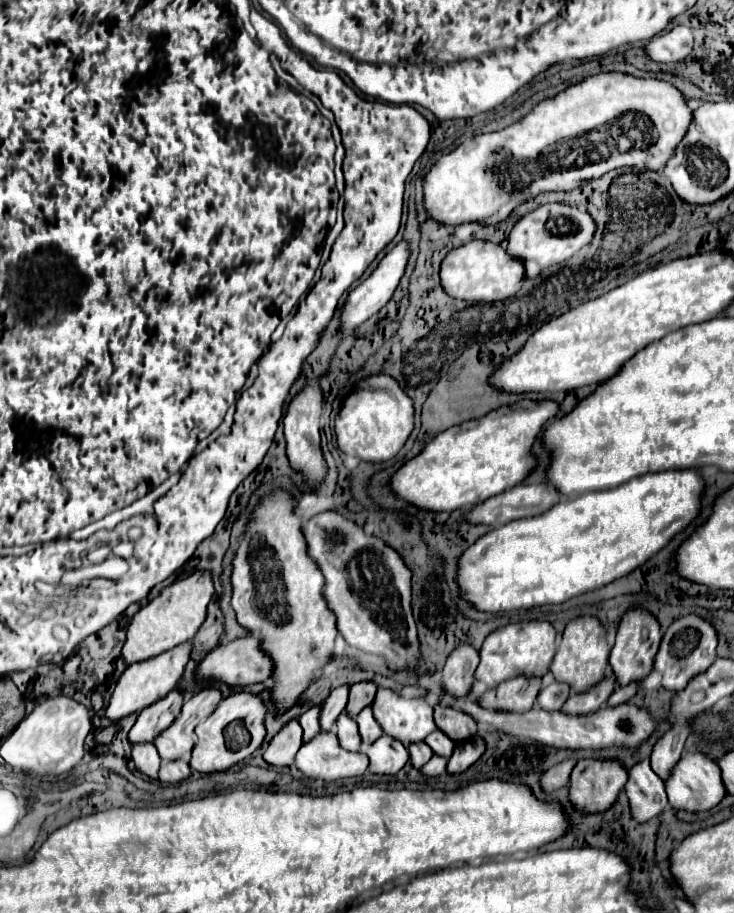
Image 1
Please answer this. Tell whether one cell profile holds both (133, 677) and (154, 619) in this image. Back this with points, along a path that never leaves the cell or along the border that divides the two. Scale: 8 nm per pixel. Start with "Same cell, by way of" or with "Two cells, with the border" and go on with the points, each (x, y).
Two cells, with the border (129, 665), (148, 661), (158, 654), (163, 654), (166, 650), (175, 649), (176, 646), (191, 641)

